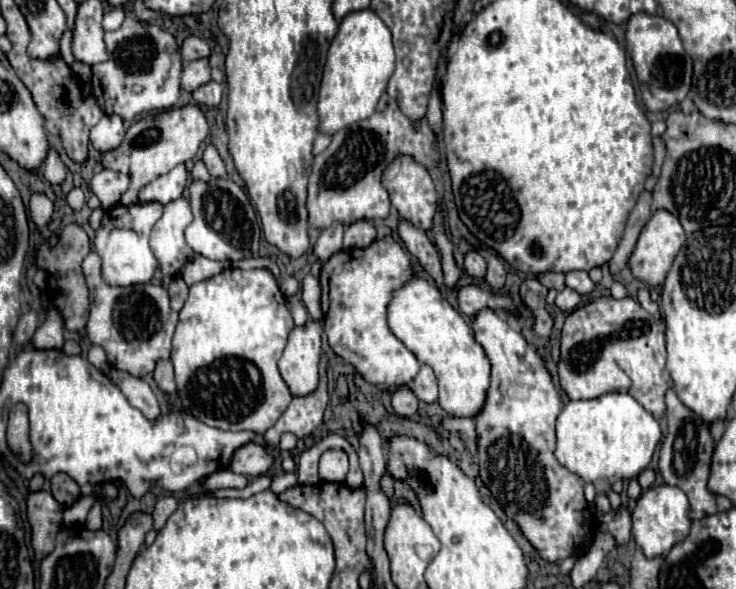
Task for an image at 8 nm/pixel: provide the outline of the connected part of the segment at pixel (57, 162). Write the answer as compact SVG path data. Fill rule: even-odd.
M49 153L49 155L45 157L45 161L43 161L43 171L41 171L41 173L47 177L47 181L49 181L51 185L61 185L61 183L65 181L65 177L67 177L67 169L65 169L65 165L63 165L63 161L59 159L57 153Z

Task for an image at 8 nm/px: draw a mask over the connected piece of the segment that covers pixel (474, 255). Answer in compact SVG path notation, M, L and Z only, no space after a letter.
M469 251L465 255L465 271L467 271L467 275L471 275L473 279L483 279L485 269L487 269L487 265L485 265L483 257L477 251Z

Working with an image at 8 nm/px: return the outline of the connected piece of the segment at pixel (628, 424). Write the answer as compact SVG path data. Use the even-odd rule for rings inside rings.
M605 393L597 399L587 401L569 401L561 415L557 417L557 461L569 471L581 475L585 481L591 481L599 493L607 493L617 479L633 479L647 469L655 453L657 443L661 441L661 425L653 413L649 413L637 399L629 393Z

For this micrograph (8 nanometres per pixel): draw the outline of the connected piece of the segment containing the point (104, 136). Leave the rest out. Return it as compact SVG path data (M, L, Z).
M105 115L91 129L91 143L99 153L119 147L123 143L123 137L125 137L125 125L117 115Z

